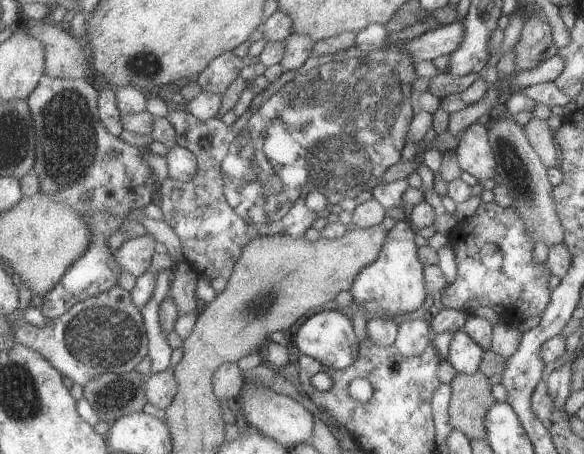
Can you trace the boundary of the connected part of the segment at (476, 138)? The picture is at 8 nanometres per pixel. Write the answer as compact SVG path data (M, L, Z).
M473 121L460 135L454 149L460 170L474 176L476 180L494 179L496 162L488 143L487 129Z

